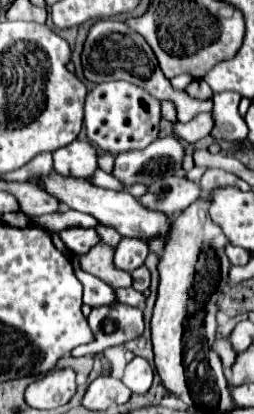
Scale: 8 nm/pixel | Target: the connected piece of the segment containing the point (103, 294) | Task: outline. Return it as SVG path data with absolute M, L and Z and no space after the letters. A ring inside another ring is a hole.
M76 253L70 255L70 261L72 261L72 267L74 267L74 275L76 275L78 281L84 285L84 303L86 303L86 305L98 307L98 305L112 305L112 303L116 303L114 289L112 289L108 283L104 283L102 279L92 277L90 273L82 271Z

